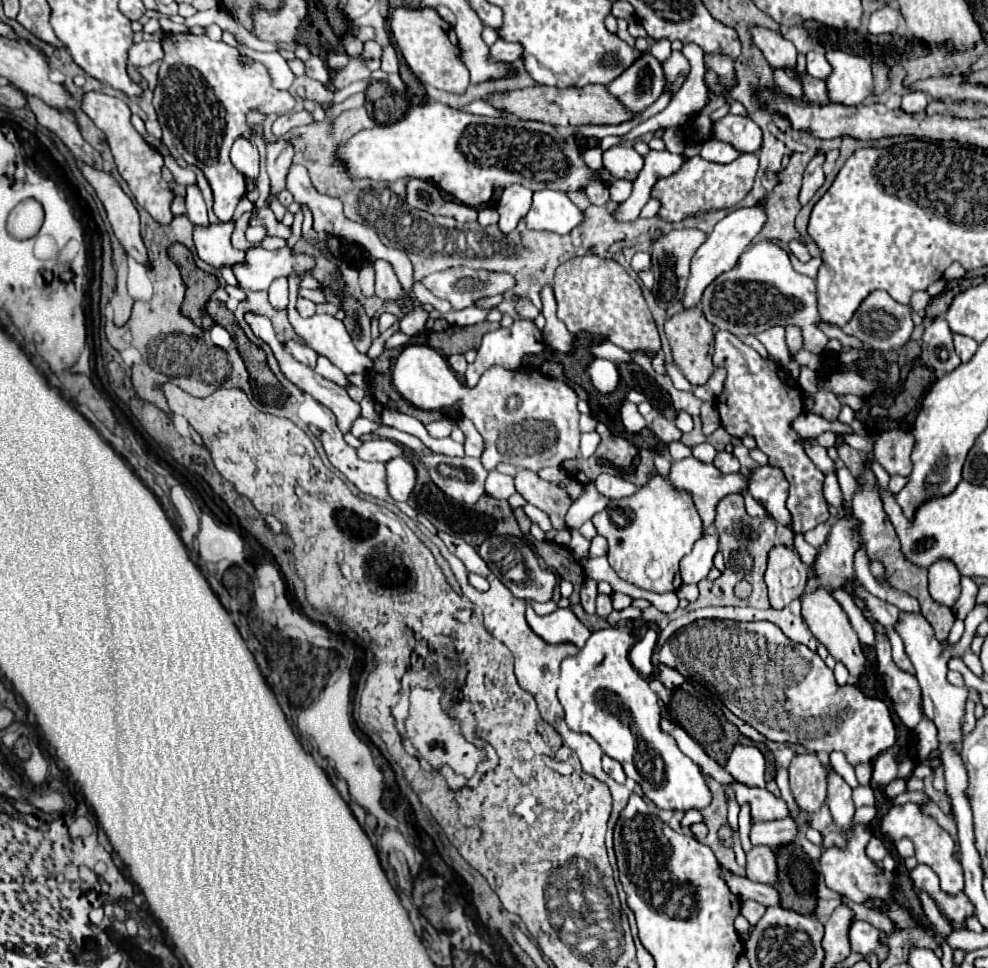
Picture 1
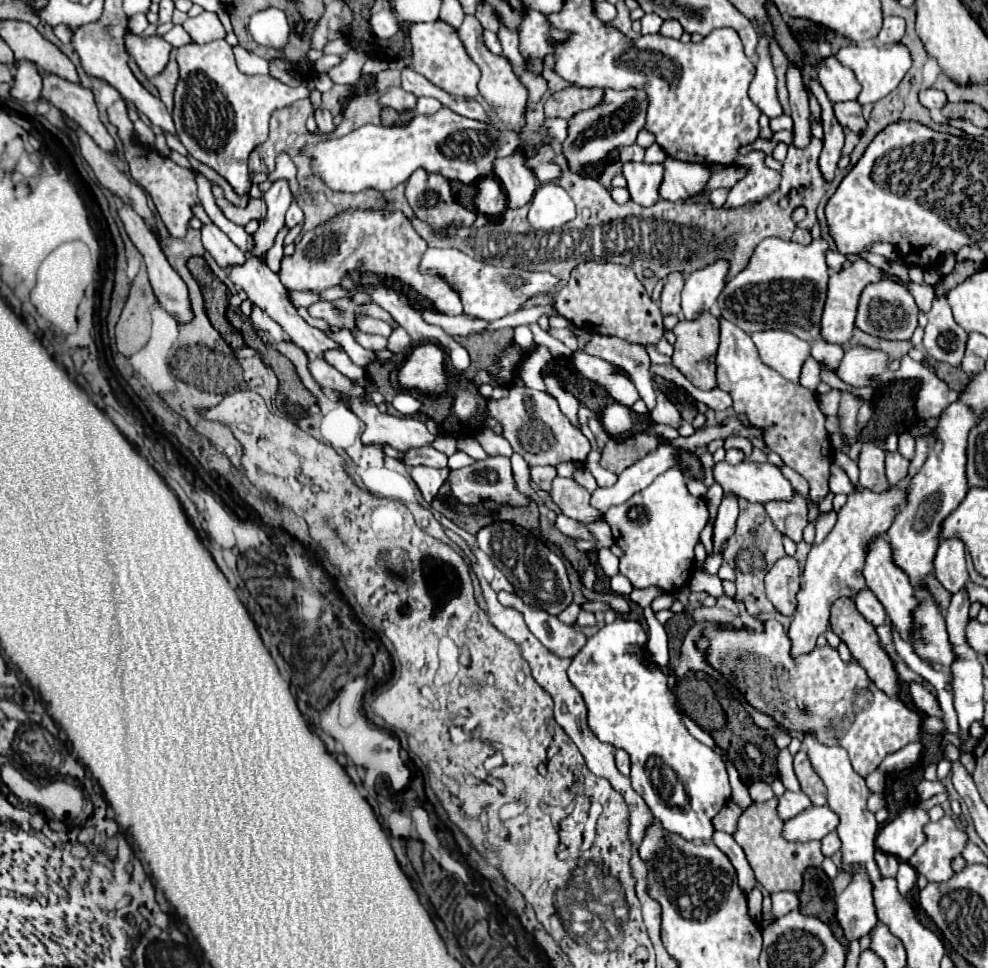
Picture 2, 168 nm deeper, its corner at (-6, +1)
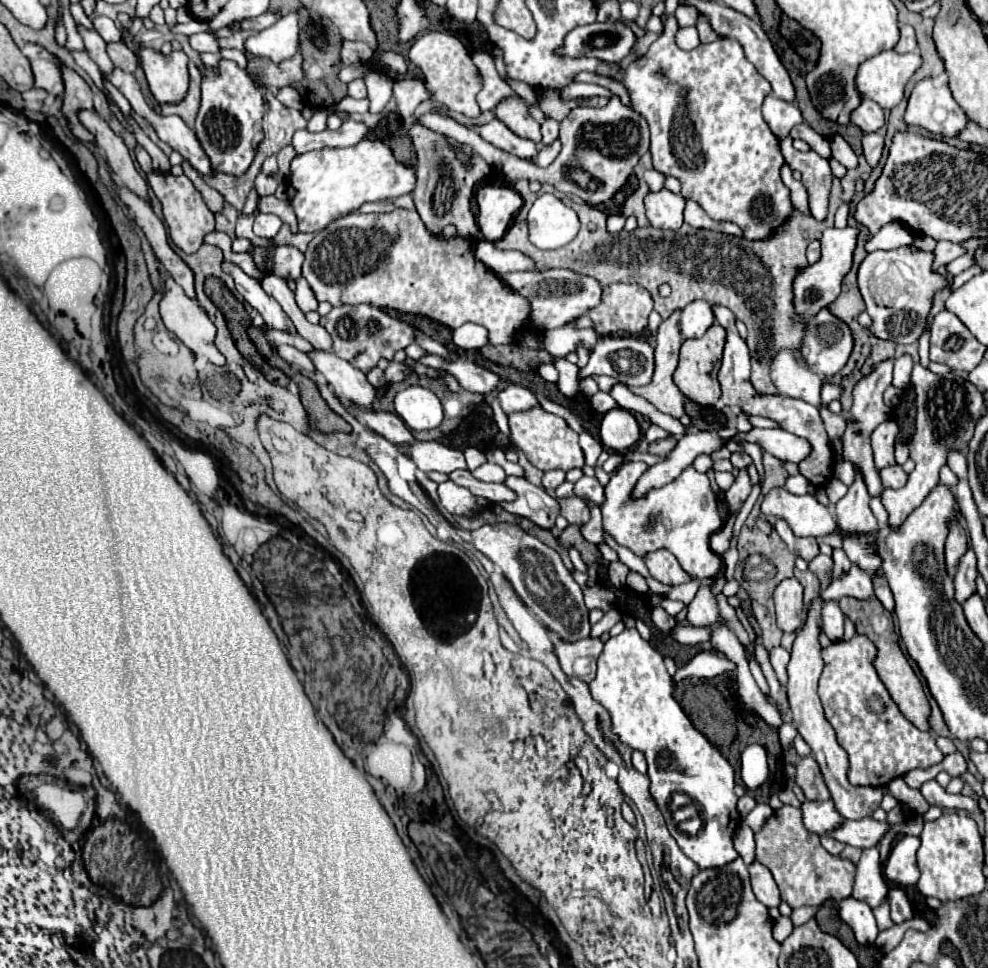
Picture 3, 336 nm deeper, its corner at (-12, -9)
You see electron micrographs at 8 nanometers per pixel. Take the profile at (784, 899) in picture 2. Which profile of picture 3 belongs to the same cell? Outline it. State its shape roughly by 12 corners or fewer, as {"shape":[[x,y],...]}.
{"shape":[[814,906],[796,908],[790,918],[794,926],[806,924],[814,914]]}

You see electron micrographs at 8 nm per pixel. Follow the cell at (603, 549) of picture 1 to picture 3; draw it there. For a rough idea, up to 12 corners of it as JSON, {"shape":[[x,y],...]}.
{"shape":[[638,572],[628,574],[628,586],[640,594],[650,592],[646,578]]}

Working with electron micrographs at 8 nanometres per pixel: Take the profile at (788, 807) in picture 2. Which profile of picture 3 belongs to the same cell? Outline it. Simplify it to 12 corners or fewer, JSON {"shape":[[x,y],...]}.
{"shape":[[834,800],[804,802],[804,824],[816,834],[842,826]]}

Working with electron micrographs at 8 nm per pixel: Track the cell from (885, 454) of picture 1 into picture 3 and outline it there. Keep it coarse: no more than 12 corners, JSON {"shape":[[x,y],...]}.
{"shape":[[902,466],[880,470],[884,488],[902,488],[908,474]]}

